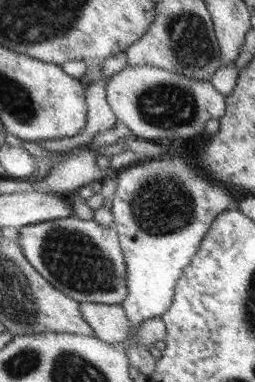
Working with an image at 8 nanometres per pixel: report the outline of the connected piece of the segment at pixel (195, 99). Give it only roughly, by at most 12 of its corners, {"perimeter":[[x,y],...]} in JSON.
{"perimeter":[[152,65],[108,79],[107,103],[141,140],[191,139],[219,120],[210,81]]}

